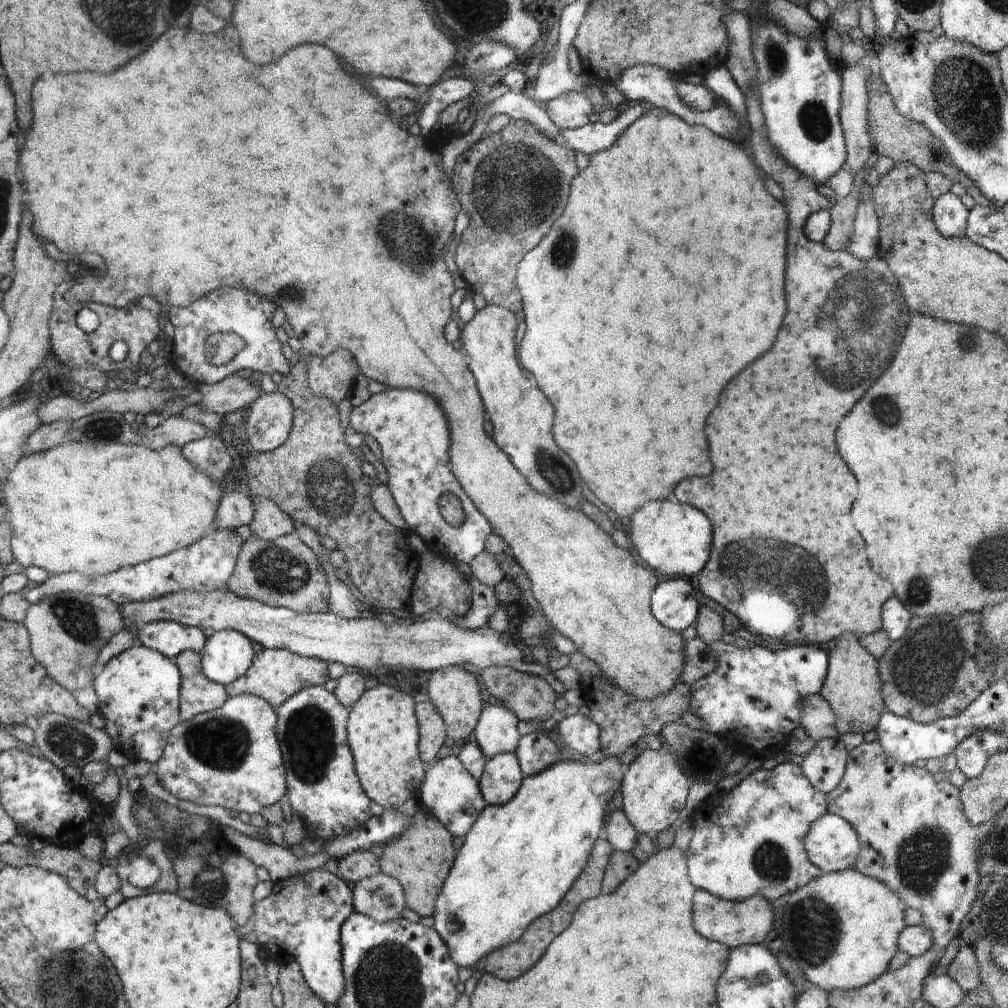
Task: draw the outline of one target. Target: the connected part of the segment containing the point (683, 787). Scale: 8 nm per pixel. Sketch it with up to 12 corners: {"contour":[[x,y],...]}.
{"contour":[[670,750],[628,766],[623,811],[654,837],[684,808],[688,780]]}

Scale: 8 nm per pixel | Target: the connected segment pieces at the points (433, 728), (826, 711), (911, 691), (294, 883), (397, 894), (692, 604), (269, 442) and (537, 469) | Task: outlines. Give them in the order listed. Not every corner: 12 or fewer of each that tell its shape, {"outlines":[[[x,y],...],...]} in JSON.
{"outlines":[[[418,701],[420,757],[431,764],[446,740],[441,713]],[[821,694],[802,700],[802,728],[816,742],[840,738]],[[978,613],[910,620],[878,659],[891,713],[960,715],[994,660]],[[324,869],[274,882],[256,940],[335,1007],[350,888]],[[382,872],[354,885],[354,908],[378,922],[406,908],[401,881]],[[666,579],[652,612],[681,632],[696,622],[698,602],[686,579]],[[263,392],[250,406],[252,451],[272,452],[289,439],[292,404]],[[516,316],[461,325],[498,448],[536,492],[580,508],[554,408],[518,366]]]}

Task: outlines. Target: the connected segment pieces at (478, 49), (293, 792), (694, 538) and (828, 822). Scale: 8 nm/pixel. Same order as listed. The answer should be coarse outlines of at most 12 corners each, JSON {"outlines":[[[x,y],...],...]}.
{"outlines":[[[482,40],[469,50],[471,75],[506,68],[517,57],[502,42]],[[324,685],[275,708],[286,801],[330,842],[372,816]],[[649,501],[630,545],[656,572],[708,565],[713,526],[694,504]],[[830,813],[810,826],[805,848],[825,874],[853,869],[861,841]]]}

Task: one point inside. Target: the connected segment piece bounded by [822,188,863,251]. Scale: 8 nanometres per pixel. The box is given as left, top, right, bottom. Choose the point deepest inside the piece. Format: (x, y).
(842, 214)

